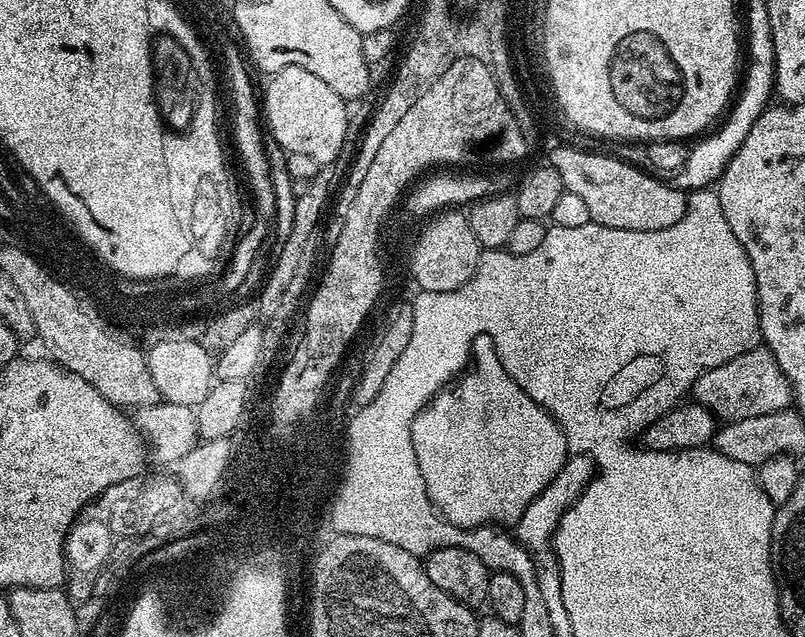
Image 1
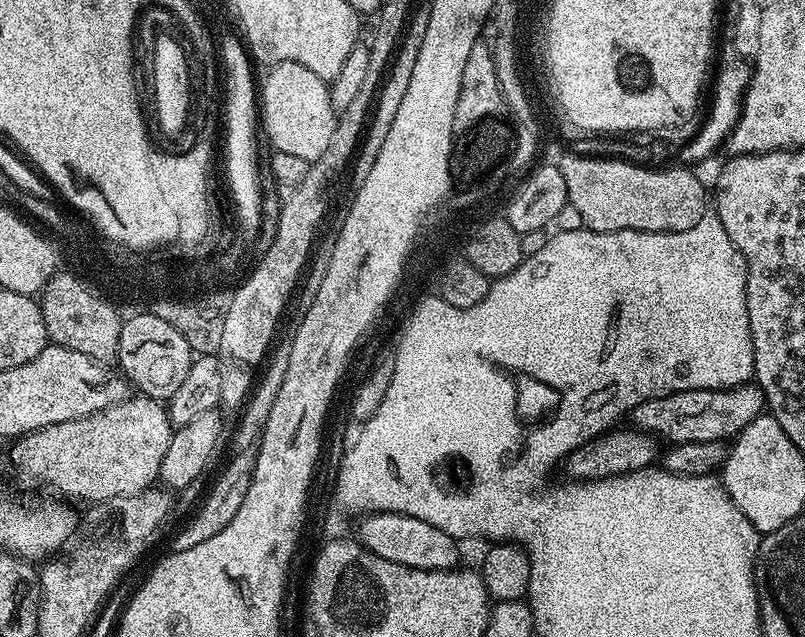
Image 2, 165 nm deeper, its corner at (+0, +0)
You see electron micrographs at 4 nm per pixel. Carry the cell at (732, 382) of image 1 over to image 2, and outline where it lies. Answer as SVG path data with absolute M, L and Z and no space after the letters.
M755 383L735 386L713 386L682 390L669 396L655 396L641 400L630 413L631 427L648 433L649 436L668 440L669 445L686 442L731 441L744 427L765 411L764 392Z

